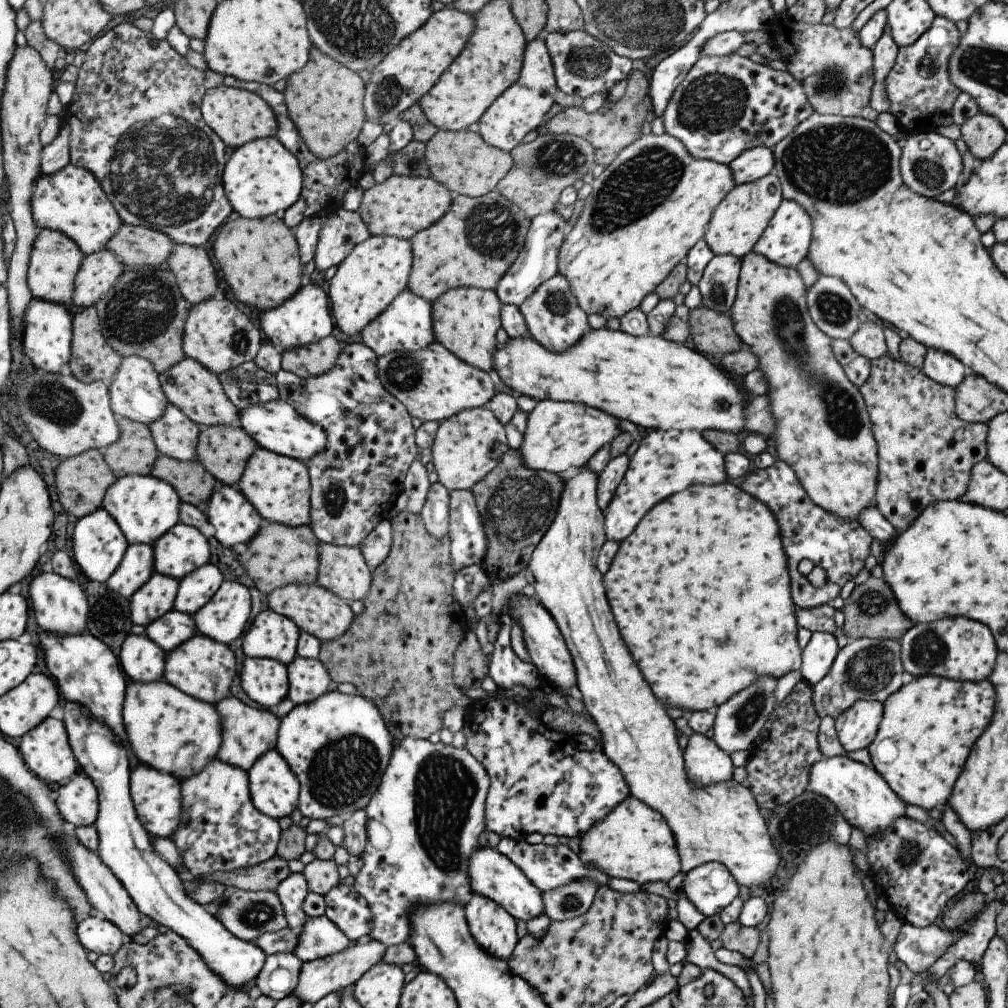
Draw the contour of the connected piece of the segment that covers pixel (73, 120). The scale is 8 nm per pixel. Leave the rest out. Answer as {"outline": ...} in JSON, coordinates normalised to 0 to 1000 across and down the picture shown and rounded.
{"outline":[[[119,23],[106,30],[104,34],[94,37],[84,51],[81,63],[77,66],[77,74],[73,81],[73,90],[68,103],[64,105],[63,120],[69,127],[67,135],[68,163],[86,168],[98,182],[106,198],[117,212],[120,221],[138,223],[165,232],[173,241],[207,246],[211,232],[216,224],[231,214],[231,208],[223,196],[219,185],[219,174],[223,161],[223,144],[219,138],[203,123],[198,112],[199,96],[202,94],[201,71],[188,65],[179,54],[176,54],[164,39],[153,39],[151,32],[138,30],[133,24]]]}

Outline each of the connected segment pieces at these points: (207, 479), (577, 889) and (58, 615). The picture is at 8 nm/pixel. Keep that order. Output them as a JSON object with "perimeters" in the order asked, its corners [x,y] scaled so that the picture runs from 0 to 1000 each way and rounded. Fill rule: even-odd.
{"perimeters":[[[[157,451],[152,457],[149,471],[168,480],[180,499],[193,501],[200,507],[213,478],[195,456],[179,457],[164,451]]],[[[570,872],[537,886],[538,907],[547,914],[560,914],[577,907],[586,899],[593,877]]],[[[47,565],[47,567],[39,567],[29,577],[27,587],[31,603],[33,603],[33,611],[41,626],[53,629],[74,629],[84,626],[86,594],[80,587],[80,583],[76,581],[76,577],[70,577],[67,573]]]]}

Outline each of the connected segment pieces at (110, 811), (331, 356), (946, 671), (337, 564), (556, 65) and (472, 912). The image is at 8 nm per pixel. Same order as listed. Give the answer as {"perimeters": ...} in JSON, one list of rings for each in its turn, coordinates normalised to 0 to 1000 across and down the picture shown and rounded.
{"perimeters":[[[[72,695],[63,698],[61,716],[79,765],[88,771],[96,787],[97,805],[91,817],[97,827],[94,847],[114,868],[131,891],[136,903],[156,918],[182,930],[195,943],[205,960],[226,979],[246,984],[259,962],[263,947],[250,935],[233,931],[217,915],[208,901],[197,898],[183,883],[175,863],[166,857],[150,837],[150,829],[133,808],[127,783],[127,750],[123,738],[106,720],[92,713],[82,699]]],[[[326,332],[314,339],[277,347],[279,366],[300,376],[320,371],[330,363],[337,345],[338,341]]],[[[935,613],[905,619],[893,637],[893,656],[900,672],[926,670],[946,676],[974,676],[981,671],[990,643],[979,621],[959,613]]],[[[318,539],[313,542],[313,577],[343,597],[359,595],[368,577],[368,566],[355,543]]],[[[577,28],[571,31],[549,31],[539,34],[546,54],[551,83],[558,92],[579,98],[587,93],[600,95],[608,83],[618,79],[626,70],[626,60],[610,54]]],[[[467,886],[460,897],[460,910],[465,927],[492,951],[502,953],[508,945],[512,928],[512,913],[488,893]]]]}

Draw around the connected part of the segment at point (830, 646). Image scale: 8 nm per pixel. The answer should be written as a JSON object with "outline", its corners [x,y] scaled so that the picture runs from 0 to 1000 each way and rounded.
{"outline":[[[809,626],[794,647],[794,671],[805,681],[820,669],[830,646],[830,636],[825,628]]]}

